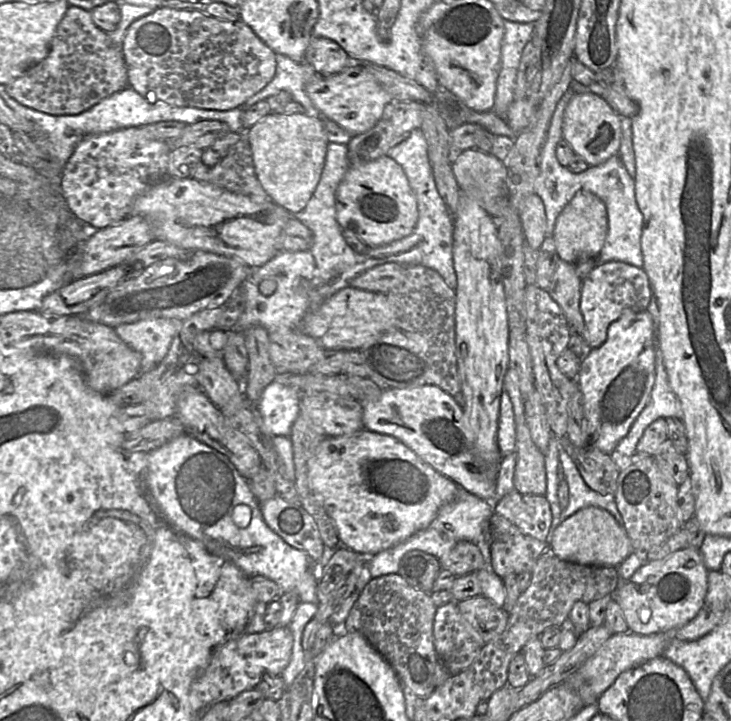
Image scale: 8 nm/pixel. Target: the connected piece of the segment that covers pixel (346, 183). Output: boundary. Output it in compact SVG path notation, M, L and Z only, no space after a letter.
M387 155L349 166L336 192L336 219L341 229L354 231L369 248L410 235L418 221L418 206L402 167Z

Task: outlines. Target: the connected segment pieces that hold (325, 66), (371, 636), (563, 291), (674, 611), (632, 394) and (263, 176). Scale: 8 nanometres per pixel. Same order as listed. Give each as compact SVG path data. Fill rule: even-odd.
M311 36L305 60L320 76L330 76L350 66L351 59L336 42Z
M398 573L373 578L364 587L359 598L351 608L344 632L361 634L393 667L401 684L407 686L417 697L428 698L435 690L434 672L438 656L434 648L433 625L437 607L430 593L415 589Z
M559 259L558 263L557 263L556 271L553 276L553 279L547 289L549 294L551 295L551 297L559 304L559 306L563 310L567 320L568 320L569 329L570 329L570 325L574 325L577 333L580 335L582 335L582 333L584 331L584 327L585 327L583 314L580 309L581 284L582 284L582 279L579 277L579 275L576 271L575 263L569 263L569 262L566 262L562 259Z
M686 547L662 559L645 562L611 596L620 606L630 633L674 631L693 620L705 605L708 572L700 551Z
M648 310L624 313L608 327L606 341L582 358L577 387L583 397L589 445L610 455L646 406L655 383L656 326Z
M269 114L247 131L256 176L270 199L292 215L299 214L311 198L324 167L329 143L316 118L305 114Z

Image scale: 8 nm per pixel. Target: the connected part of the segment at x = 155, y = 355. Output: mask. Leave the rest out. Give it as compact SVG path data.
M148 318L114 327L117 335L142 355L141 372L144 374L157 367L167 355L174 338L182 329L183 320L177 318Z

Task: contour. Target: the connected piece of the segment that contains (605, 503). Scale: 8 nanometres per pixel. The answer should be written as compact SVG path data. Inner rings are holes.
M560 443L558 444L558 452L560 467L562 468L564 479L569 489L569 503L561 513L561 523L581 509L597 507L610 513L619 524L623 525L622 517L614 501L614 496L603 496L591 490L581 477L572 457L569 457Z

